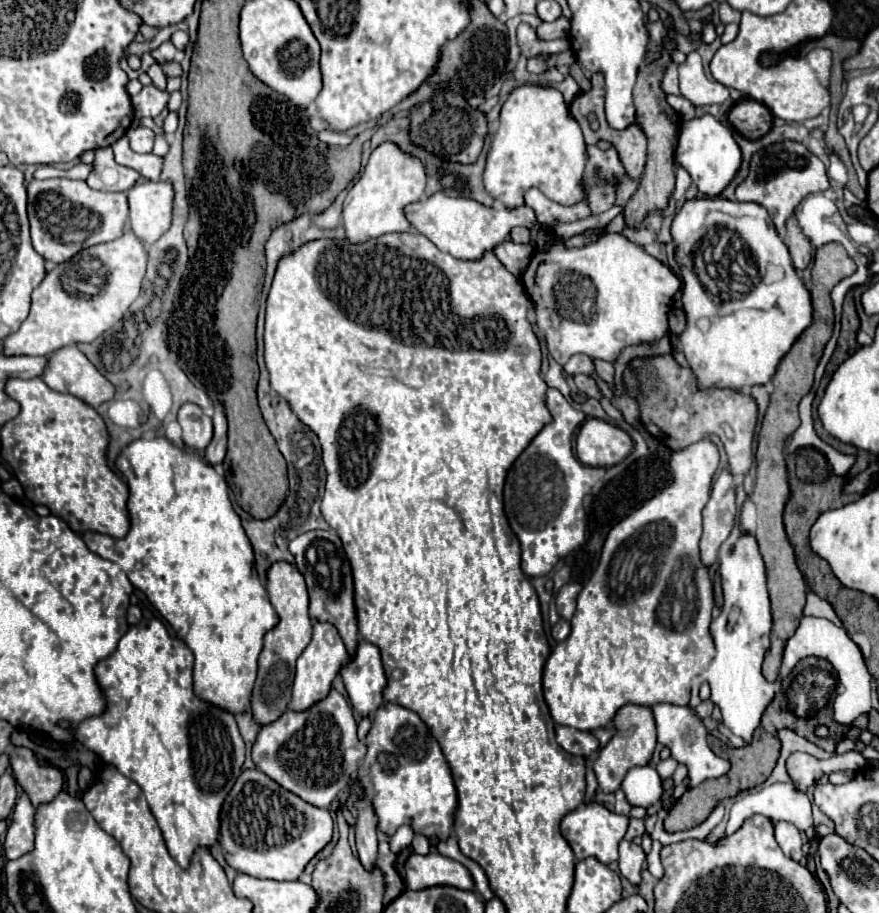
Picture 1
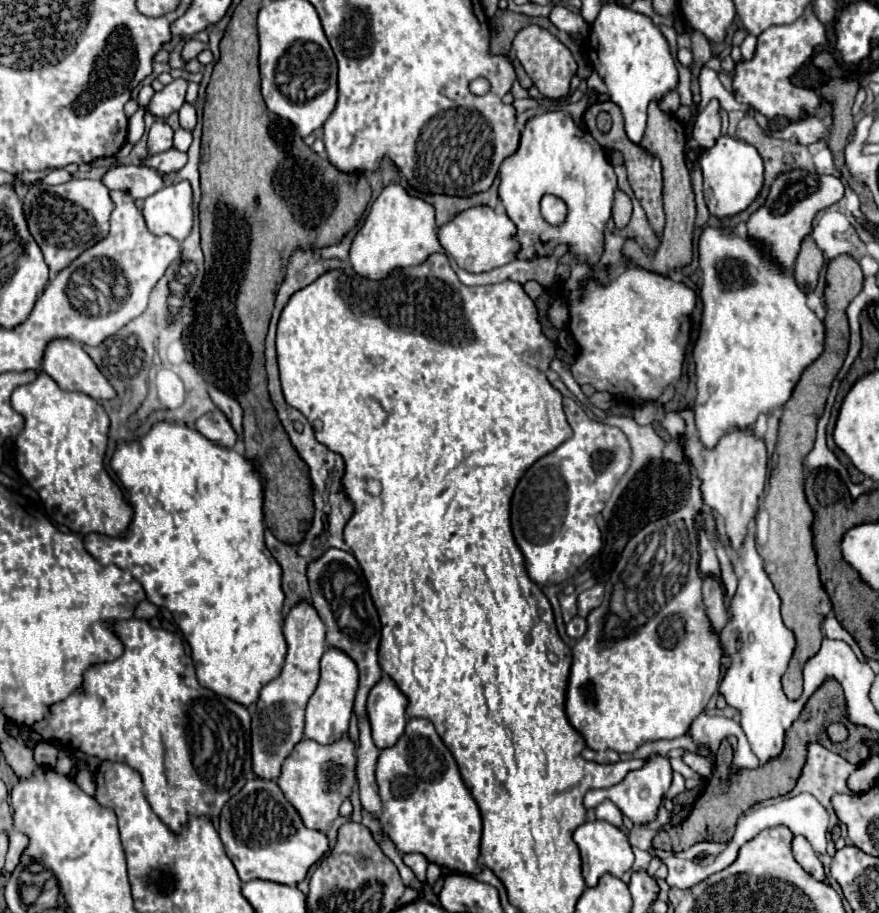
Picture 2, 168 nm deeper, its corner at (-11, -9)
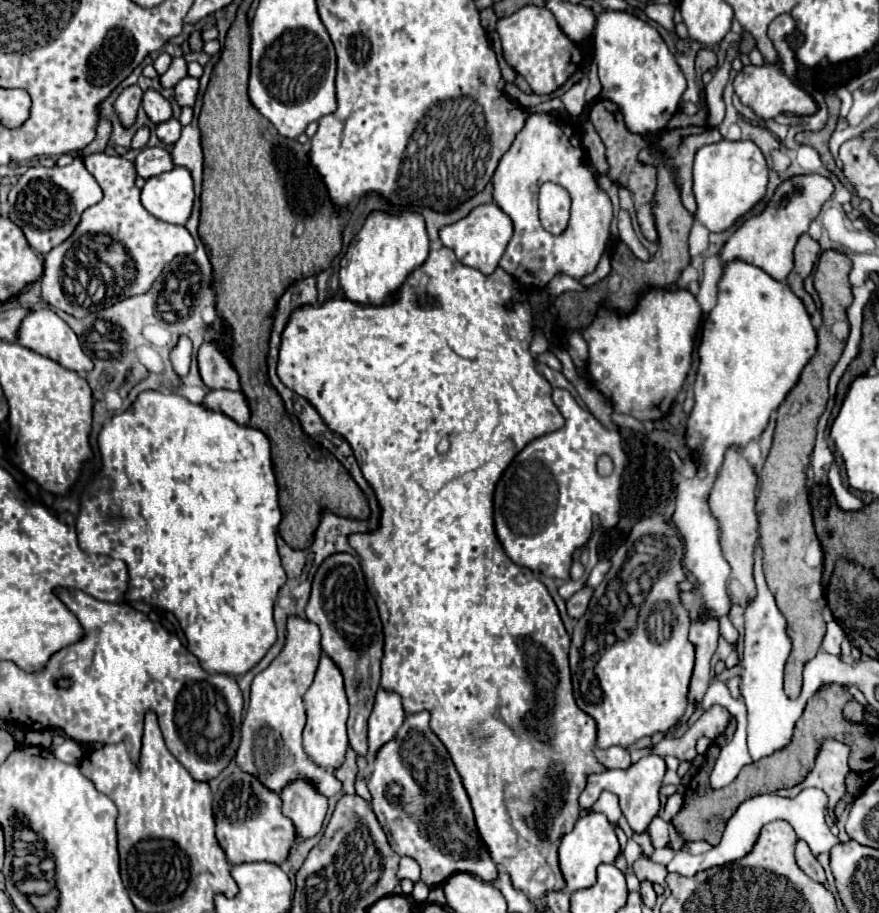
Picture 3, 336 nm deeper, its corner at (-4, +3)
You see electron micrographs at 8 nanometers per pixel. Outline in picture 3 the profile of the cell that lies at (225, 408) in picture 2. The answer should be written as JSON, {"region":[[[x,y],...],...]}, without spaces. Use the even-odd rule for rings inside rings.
{"region":[[[206,340],[200,346],[198,366],[202,380],[210,390],[240,390],[240,376],[232,366],[230,356],[220,348],[216,340]]]}

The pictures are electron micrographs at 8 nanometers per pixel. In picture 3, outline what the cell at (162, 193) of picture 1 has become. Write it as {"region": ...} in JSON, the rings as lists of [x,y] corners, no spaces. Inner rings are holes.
{"region":[[[176,166],[172,172],[148,178],[142,188],[142,204],[152,216],[184,226],[194,204],[190,170]]]}

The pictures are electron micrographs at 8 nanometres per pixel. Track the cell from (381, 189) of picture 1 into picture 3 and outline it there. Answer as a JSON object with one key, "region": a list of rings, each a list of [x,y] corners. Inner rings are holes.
{"region":[[[386,212],[370,214],[340,262],[342,296],[362,306],[390,304],[398,288],[406,282],[406,278],[426,262],[428,246],[430,240],[426,234],[424,218],[420,214],[414,212],[404,212],[398,216]]]}

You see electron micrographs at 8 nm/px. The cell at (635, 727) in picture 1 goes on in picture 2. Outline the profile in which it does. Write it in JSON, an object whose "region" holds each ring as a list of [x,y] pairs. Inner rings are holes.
{"region":[[[653,754],[653,756],[649,756],[645,760],[645,766],[641,766],[639,770],[631,770],[619,784],[609,786],[609,788],[601,788],[601,790],[589,790],[585,794],[585,808],[595,808],[597,804],[601,804],[607,798],[613,804],[617,804],[617,808],[627,818],[631,818],[633,824],[637,824],[637,826],[645,824],[645,822],[649,822],[649,820],[655,818],[657,808],[661,804],[661,798],[669,790],[671,774],[673,774],[673,770],[669,766],[669,758],[661,756],[661,754]]]}

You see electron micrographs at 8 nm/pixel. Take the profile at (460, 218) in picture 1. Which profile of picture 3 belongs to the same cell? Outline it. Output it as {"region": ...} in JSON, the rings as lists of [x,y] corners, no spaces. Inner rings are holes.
{"region":[[[494,202],[474,208],[466,218],[440,230],[442,244],[456,254],[458,262],[476,268],[482,274],[492,274],[498,268],[498,262],[504,256],[510,238],[512,238],[512,220],[508,220],[508,216]]]}

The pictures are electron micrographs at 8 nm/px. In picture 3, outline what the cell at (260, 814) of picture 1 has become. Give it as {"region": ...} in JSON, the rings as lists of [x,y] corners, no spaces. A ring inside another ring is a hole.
{"region":[[[236,770],[224,778],[214,794],[216,840],[230,864],[242,862],[282,862],[296,844],[296,830],[292,822],[282,816],[282,800],[268,792],[254,776]]]}

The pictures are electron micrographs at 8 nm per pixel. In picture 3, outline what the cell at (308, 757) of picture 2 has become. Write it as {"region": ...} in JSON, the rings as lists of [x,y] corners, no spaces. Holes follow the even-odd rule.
{"region":[[[296,780],[296,784],[288,784],[282,798],[282,814],[292,820],[296,834],[302,840],[316,836],[322,830],[328,800],[312,788],[312,784],[304,784],[304,780]]]}

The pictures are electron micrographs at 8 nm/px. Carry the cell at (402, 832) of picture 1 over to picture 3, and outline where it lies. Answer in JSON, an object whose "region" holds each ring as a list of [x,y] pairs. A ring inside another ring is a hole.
{"region":[[[404,856],[402,860],[400,860],[400,868],[398,868],[398,882],[402,882],[402,880],[412,880],[414,884],[420,880],[420,866],[416,864],[416,860],[412,860],[412,858],[408,858],[408,856]]]}

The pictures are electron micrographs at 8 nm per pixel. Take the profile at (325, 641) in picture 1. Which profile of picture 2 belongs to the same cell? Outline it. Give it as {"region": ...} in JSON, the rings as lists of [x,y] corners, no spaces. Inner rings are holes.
{"region":[[[329,646],[321,658],[319,684],[307,704],[305,738],[311,738],[319,744],[331,744],[331,740],[337,740],[339,736],[347,734],[349,718],[353,712],[353,700],[357,692],[357,682],[359,682],[359,670],[355,668],[355,662],[343,650]]]}

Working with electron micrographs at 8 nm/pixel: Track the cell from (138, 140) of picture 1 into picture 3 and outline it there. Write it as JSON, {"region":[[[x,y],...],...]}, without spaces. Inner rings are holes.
{"region":[[[148,88],[144,92],[144,98],[142,98],[142,108],[146,110],[148,118],[154,122],[154,124],[160,124],[164,120],[168,120],[172,116],[172,106],[170,102],[156,90]]]}

